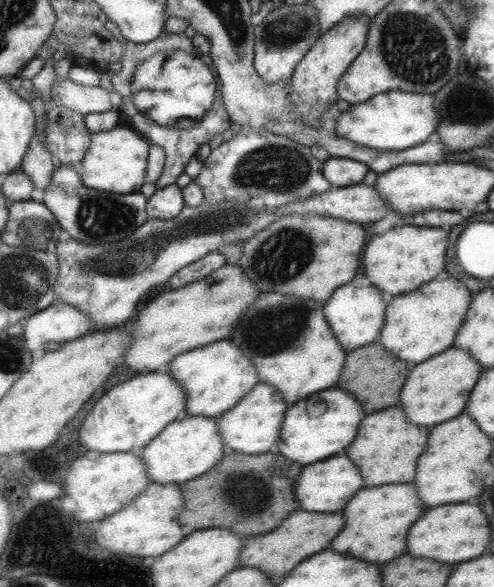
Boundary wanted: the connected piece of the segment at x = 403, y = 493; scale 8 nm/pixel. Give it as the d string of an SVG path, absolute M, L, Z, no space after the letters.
M415 483L403 485L379 485L379 487L363 487L343 509L345 527L331 541L331 547L339 553L349 553L351 557L359 557L371 563L385 563L399 557L405 551L407 529L419 517L421 503L415 495Z

